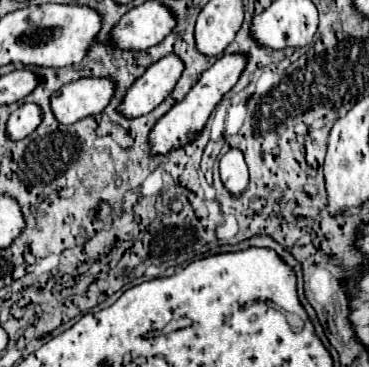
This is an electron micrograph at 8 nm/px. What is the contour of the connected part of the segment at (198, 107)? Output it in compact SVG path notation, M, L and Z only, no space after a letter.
M231 53L231 55L221 55L203 75L201 79L195 83L195 87L189 91L187 99L183 99L183 103L175 105L151 131L151 151L153 153L169 153L173 147L183 147L185 143L189 143L187 133L199 133L207 121L207 117L211 115L213 107L221 101L221 97L233 89L233 85L237 83L237 79L241 77L245 65L247 65L249 55L245 53Z

